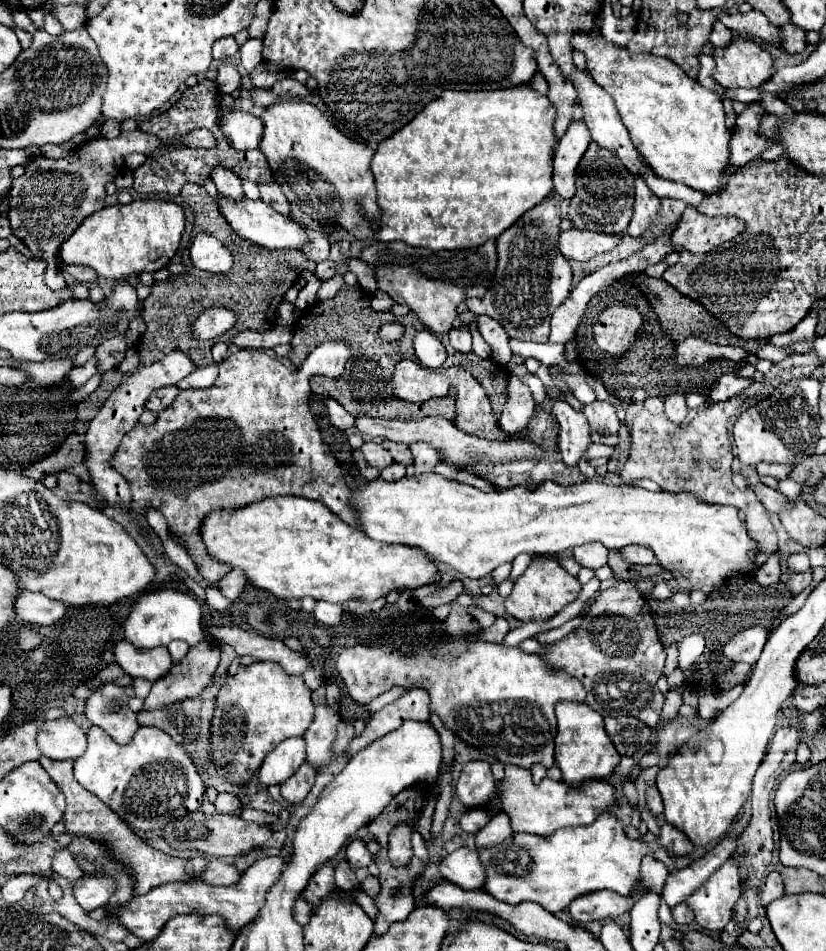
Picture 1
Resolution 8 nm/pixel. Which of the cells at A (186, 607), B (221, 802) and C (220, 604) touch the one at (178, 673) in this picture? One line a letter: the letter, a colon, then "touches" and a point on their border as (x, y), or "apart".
A: touches (198, 643)
B: apart
C: apart

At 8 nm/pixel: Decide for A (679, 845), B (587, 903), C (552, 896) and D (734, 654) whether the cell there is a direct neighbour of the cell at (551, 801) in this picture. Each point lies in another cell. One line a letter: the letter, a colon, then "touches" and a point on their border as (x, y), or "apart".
A: apart
B: apart
C: touches (562, 827)
D: apart

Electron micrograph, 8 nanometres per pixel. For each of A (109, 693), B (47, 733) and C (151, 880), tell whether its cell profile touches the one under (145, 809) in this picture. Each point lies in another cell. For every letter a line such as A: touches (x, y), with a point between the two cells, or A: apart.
A: touches (112, 738)
B: touches (86, 747)
C: touches (104, 802)

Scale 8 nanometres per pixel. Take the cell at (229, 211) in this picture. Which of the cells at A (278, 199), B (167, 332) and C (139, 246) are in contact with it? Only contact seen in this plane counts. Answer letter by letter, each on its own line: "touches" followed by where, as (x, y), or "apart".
A: touches (274, 208)
B: touches (245, 238)
C: apart

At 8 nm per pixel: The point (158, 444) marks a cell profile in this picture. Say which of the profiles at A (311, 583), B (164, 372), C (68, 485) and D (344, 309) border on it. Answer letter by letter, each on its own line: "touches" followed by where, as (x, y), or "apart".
A: touches (255, 502)
B: touches (122, 474)
C: apart
D: touches (331, 340)

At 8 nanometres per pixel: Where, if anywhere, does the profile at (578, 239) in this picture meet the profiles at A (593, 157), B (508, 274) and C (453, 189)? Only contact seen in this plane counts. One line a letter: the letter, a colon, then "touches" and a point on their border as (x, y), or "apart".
A: touches (596, 231)
B: touches (560, 250)
C: apart

